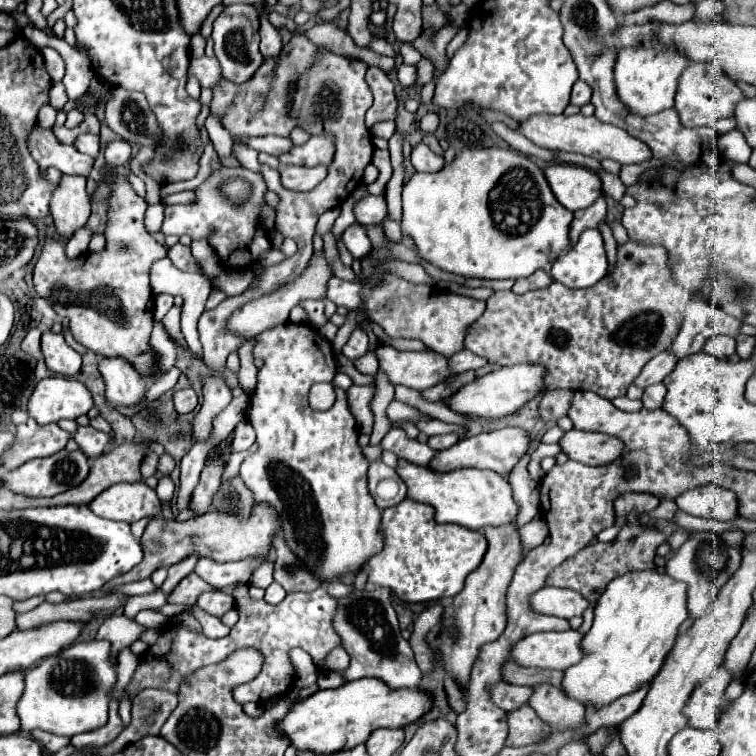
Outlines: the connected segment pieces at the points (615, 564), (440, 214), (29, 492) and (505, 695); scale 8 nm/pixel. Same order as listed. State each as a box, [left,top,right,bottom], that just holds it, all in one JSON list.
[[545,523,665,603],[401,147,573,279],[1,451,89,497],[490,681,531,711]]

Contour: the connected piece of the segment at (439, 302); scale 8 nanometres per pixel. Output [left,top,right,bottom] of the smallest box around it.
[327,261,485,357]

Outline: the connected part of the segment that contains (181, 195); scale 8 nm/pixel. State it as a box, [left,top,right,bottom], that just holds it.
[161,191,196,205]

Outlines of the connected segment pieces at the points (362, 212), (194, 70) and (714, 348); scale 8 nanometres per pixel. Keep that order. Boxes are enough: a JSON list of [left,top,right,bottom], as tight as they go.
[[355,195,387,225],[189,57,221,87],[705,335,735,357]]

